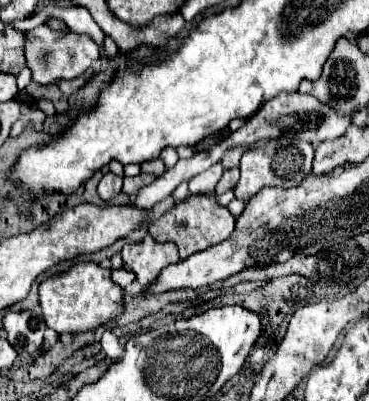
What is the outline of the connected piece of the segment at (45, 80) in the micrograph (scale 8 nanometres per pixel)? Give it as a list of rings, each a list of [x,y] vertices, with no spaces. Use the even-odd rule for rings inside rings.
[[[39,25],[33,31],[25,33],[25,63],[33,73],[33,81],[41,85],[56,83],[58,80],[75,79],[81,75],[95,59],[99,59],[97,43],[85,33],[73,31],[53,31],[49,25]]]

